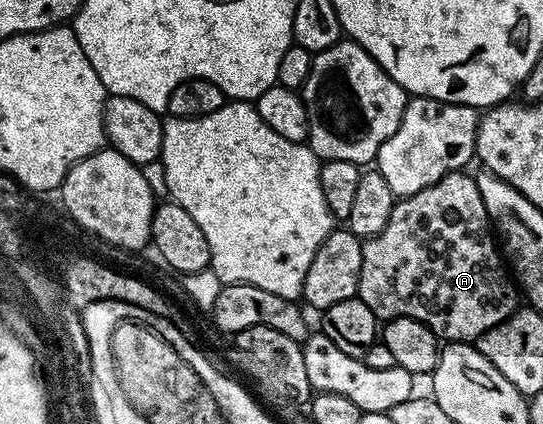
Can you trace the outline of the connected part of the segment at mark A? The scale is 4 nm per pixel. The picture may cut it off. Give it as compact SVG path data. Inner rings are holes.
M463 170L450 172L433 186L396 199L385 230L363 241L357 299L373 310L376 320L417 319L430 327L440 341L475 342L481 334L509 319L520 307L521 296L497 247L497 236L485 210L481 190L477 190L474 175L467 174Z

